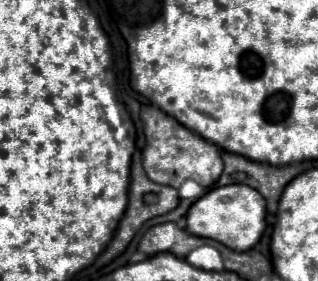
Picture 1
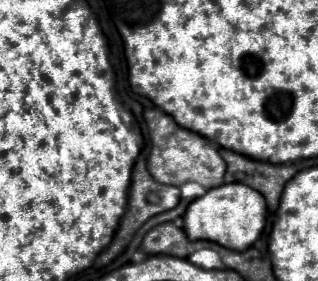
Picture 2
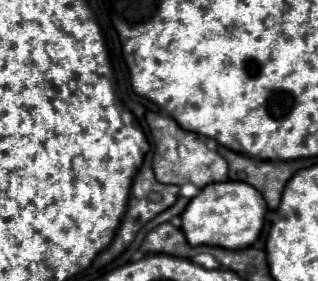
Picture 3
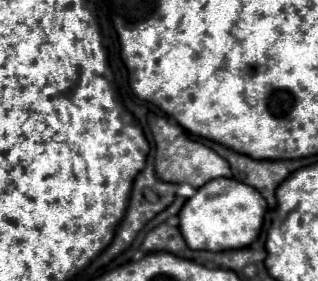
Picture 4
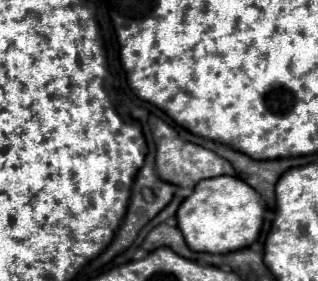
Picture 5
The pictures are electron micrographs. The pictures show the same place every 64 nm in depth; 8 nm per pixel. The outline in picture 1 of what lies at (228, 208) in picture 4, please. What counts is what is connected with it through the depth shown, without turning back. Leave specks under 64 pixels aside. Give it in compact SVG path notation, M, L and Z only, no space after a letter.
M246 184L216 186L190 206L186 222L186 230L194 236L216 240L236 252L246 252L260 240L266 228L266 202L260 192Z

